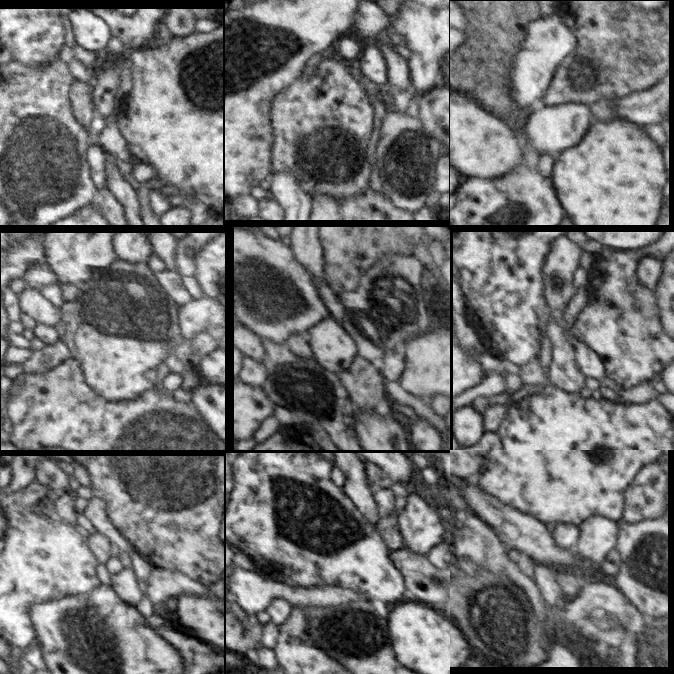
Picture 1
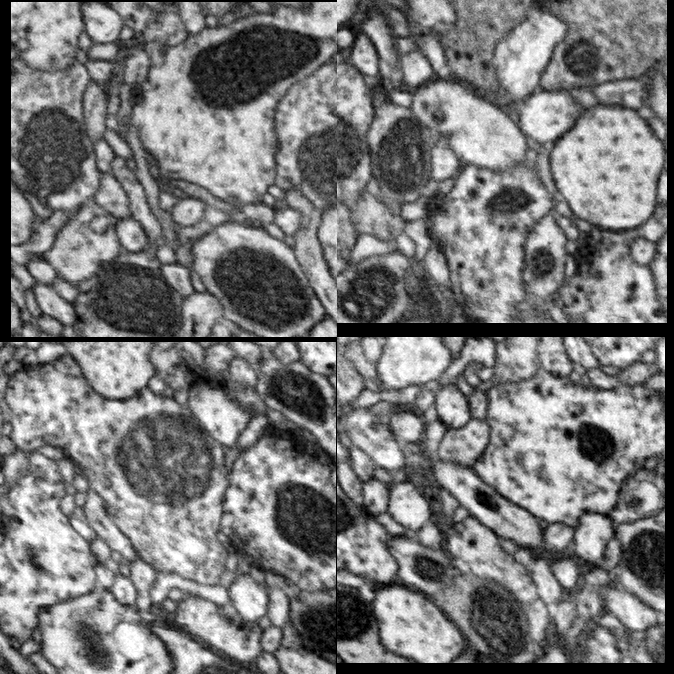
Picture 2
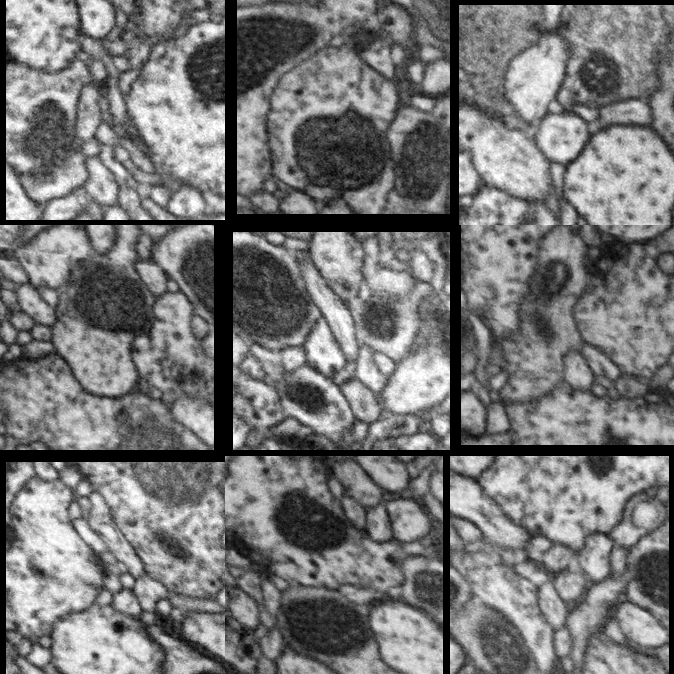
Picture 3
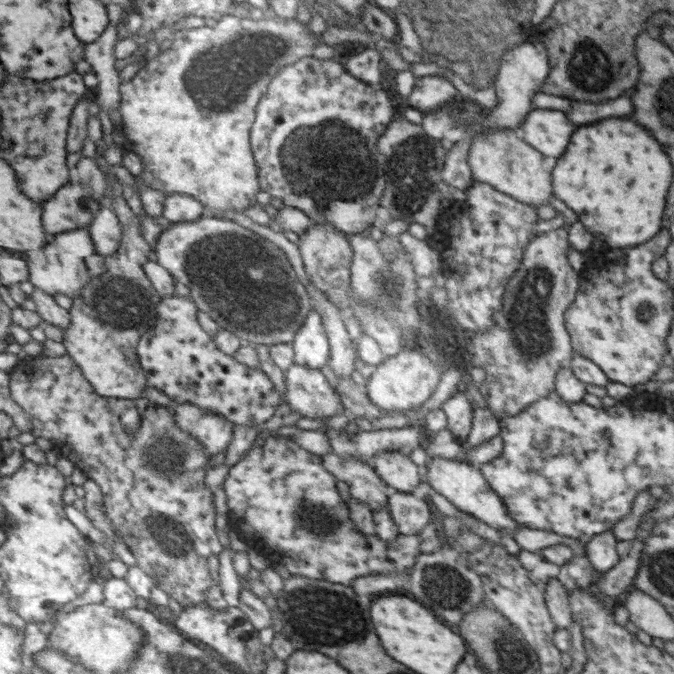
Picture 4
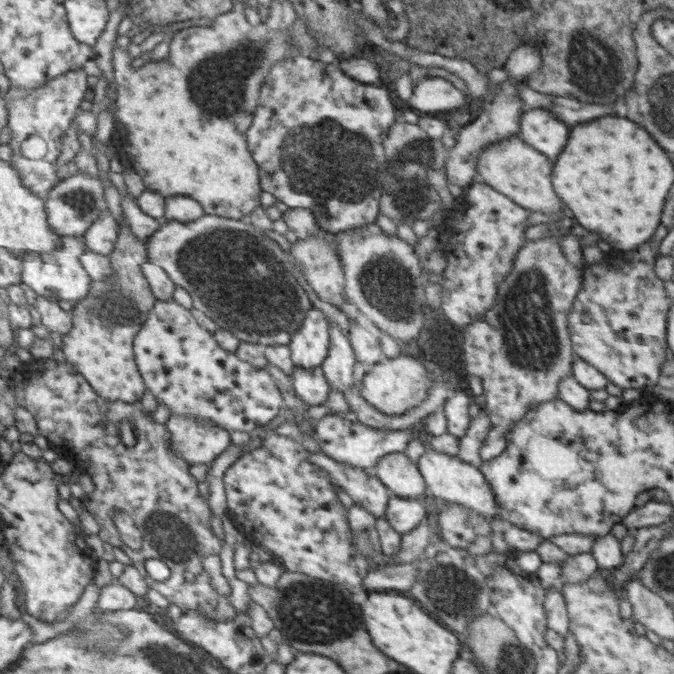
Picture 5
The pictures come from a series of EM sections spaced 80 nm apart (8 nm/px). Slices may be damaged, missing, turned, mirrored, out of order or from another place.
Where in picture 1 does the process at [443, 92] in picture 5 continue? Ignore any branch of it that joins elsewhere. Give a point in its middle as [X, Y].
[433, 20]

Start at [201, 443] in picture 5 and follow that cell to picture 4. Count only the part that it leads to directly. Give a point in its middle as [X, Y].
[215, 432]

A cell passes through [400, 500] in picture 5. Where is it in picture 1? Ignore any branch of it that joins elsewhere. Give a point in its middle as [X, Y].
[419, 530]

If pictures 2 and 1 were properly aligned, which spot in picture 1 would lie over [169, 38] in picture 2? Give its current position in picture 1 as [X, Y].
[157, 44]

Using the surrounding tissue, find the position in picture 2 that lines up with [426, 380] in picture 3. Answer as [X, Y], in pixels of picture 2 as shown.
[409, 361]

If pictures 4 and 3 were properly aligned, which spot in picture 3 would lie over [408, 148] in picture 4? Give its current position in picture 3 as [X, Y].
[420, 137]

